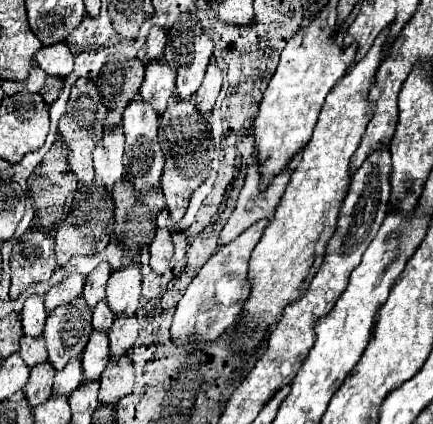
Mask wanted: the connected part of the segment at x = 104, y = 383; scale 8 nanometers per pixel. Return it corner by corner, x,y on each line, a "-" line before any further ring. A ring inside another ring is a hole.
128,358
110,362
100,378
98,402
116,406
124,396
130,394
132,384
134,384
134,370
132,370
132,362

